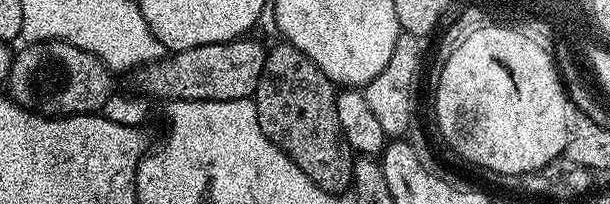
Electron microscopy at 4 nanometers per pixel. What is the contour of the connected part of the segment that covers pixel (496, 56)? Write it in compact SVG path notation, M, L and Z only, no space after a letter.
M500 24L495 29L479 29L472 33L467 41L455 53L451 53L450 60L446 66L438 73L436 82L436 126L440 129L440 134L452 145L452 150L456 154L461 154L468 162L473 162L476 166L488 170L492 174L521 174L522 172L534 172L546 164L550 164L555 158L563 155L566 148L566 112L570 105L568 91L564 88L564 83L560 80L560 71L556 69L556 64L551 53L548 54L531 38L527 33L509 33L508 27Z

